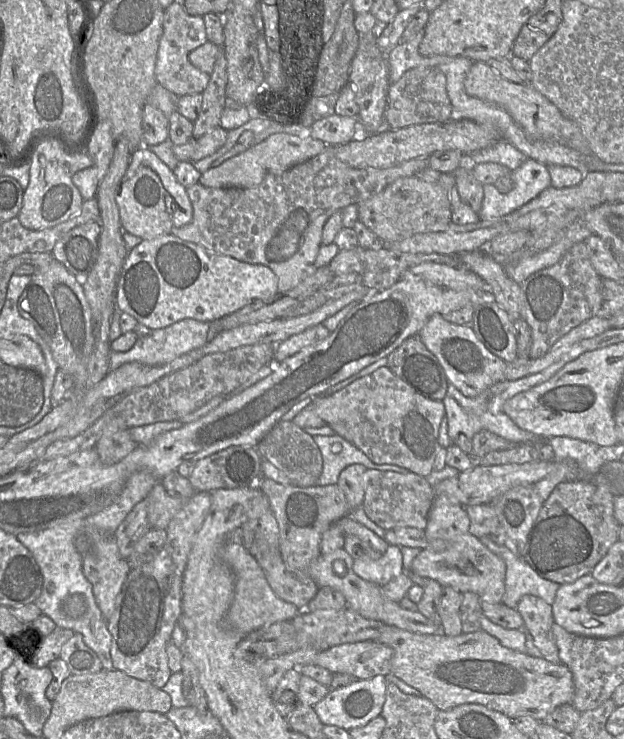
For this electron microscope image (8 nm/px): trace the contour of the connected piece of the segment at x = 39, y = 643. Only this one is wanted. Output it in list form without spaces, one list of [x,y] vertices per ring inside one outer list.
[[[58,628],[44,638],[37,638],[31,650],[26,652],[26,660],[36,668],[47,666],[59,657],[62,646],[74,636],[70,629]]]

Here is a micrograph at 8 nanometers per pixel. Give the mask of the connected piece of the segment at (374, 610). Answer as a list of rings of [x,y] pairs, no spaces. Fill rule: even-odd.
[[[342,549],[329,554],[320,554],[308,569],[309,577],[319,588],[330,587],[341,592],[347,602],[347,608],[360,614],[362,617],[380,621],[387,626],[396,626],[416,634],[431,635],[440,632],[433,621],[426,618],[418,611],[404,609],[398,603],[393,602],[382,594],[380,585],[363,580],[353,571],[354,559]]]

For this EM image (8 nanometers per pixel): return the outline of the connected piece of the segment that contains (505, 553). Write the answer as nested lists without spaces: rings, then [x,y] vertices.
[[[482,536],[479,540],[505,563],[505,593],[502,603],[516,609],[524,595],[539,597],[550,605],[553,603],[560,584],[540,577],[522,557],[515,556],[504,545],[497,545],[488,536]]]

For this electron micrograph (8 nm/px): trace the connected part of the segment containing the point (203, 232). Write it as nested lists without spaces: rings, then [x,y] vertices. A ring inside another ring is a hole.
[[[327,146],[320,154],[280,175],[267,174],[255,188],[207,188],[199,183],[186,188],[193,208],[193,218],[189,224],[173,228],[171,234],[241,262],[267,266],[276,275],[277,289],[282,293],[294,288],[316,271],[315,260],[322,245],[323,227],[331,215],[350,204],[358,205],[395,180],[414,176],[426,167],[428,157],[415,158],[385,169],[354,168],[336,157],[333,146]]]

